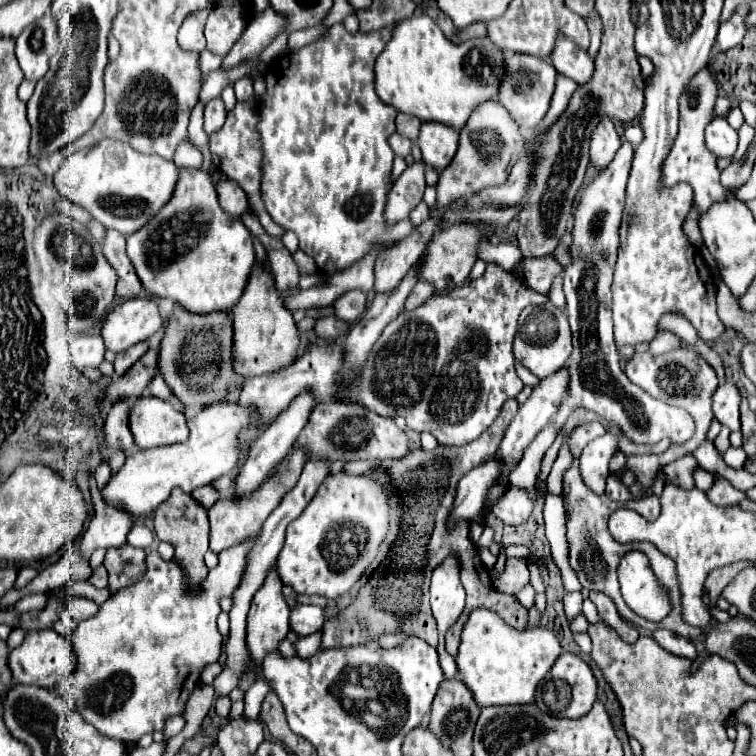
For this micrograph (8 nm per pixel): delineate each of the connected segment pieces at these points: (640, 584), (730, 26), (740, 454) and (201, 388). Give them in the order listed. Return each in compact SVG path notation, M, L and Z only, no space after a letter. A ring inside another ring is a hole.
M644 554L626 556L618 568L618 580L624 602L636 614L654 622L662 620L668 614L670 610L668 596L656 584L656 578Z
M738 8L738 12L728 22L720 24L720 30L718 30L718 36L714 42L714 52L718 52L718 54L728 52L744 38L744 34L746 34L746 28L742 22L744 14L746 14L746 8Z
M728 448L728 452L724 454L724 462L728 464L728 466L732 466L732 468L742 468L744 466L744 462L746 462L746 454L744 454L744 450L742 448Z
M174 306L174 314L168 320L168 326L166 326L162 342L160 342L160 372L180 402L184 402L186 406L192 406L192 404L206 406L206 404L212 404L214 400L226 396L228 378L232 374L230 346L232 346L232 322L230 322L228 314L200 316L200 314L188 314L188 310L184 310L182 306Z

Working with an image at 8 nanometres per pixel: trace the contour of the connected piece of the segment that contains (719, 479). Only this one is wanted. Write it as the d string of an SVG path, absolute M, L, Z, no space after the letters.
M714 474L714 484L712 488L706 492L708 500L712 500L716 506L732 506L738 504L738 500L744 500L746 494L736 490L724 476Z

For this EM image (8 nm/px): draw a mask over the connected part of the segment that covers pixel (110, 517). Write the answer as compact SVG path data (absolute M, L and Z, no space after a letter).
M92 470L88 474L88 481L92 495L92 506L94 506L94 516L92 516L88 530L84 532L82 542L80 542L80 550L84 556L90 556L96 548L124 546L128 530L132 528L128 514L124 514L124 512L102 502Z

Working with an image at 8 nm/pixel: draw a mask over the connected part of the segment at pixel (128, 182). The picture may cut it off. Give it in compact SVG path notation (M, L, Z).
M102 140L68 156L54 176L54 184L64 198L86 208L94 220L108 230L128 236L140 230L140 226L144 226L148 218L154 218L160 206L168 202L168 196L172 196L172 184L176 184L176 174L176 164L170 160L140 154L120 140Z

